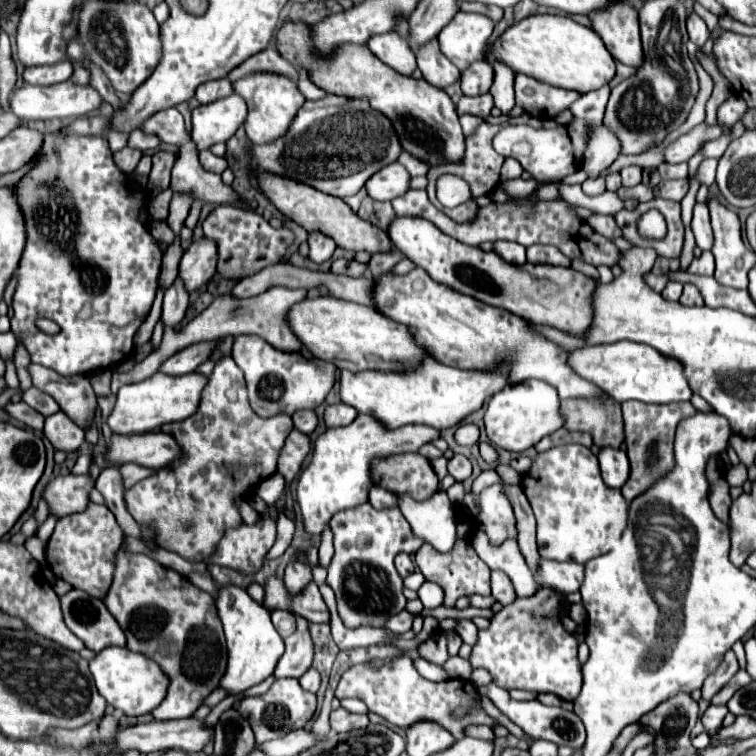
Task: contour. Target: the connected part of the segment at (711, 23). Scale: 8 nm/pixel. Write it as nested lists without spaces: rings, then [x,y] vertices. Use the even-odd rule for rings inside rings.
[[[694,4],[694,8],[696,8],[696,14],[706,22],[706,26],[708,26],[708,30],[714,30],[716,26],[718,26],[718,16],[714,16],[712,12],[708,12],[704,6],[700,6],[700,4]]]

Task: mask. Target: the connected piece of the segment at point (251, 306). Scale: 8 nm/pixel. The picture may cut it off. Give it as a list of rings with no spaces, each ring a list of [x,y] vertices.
[[[274,286],[272,290],[266,290],[264,294],[258,294],[258,296],[248,298],[248,300],[236,300],[230,294],[218,296],[204,312],[200,312],[194,320],[190,320],[182,330],[166,326],[160,346],[152,354],[148,354],[142,362],[138,362],[130,372],[114,372],[112,374],[112,394],[116,394],[118,388],[124,386],[124,384],[134,384],[134,382],[142,382],[142,380],[150,378],[152,374],[158,372],[158,368],[172,354],[180,352],[182,348],[190,346],[190,344],[204,342],[204,340],[216,340],[216,338],[222,338],[222,336],[236,336],[236,334],[256,334],[256,336],[262,336],[268,344],[276,346],[278,350],[298,350],[300,352],[302,344],[292,334],[292,330],[286,322],[286,314],[288,314],[292,304],[302,302],[304,298],[306,298],[306,290],[302,290],[302,288],[288,290],[284,286]]]

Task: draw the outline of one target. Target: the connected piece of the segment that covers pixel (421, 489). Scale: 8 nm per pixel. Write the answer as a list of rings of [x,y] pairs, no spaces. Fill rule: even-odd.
[[[396,454],[382,458],[372,466],[372,484],[392,490],[392,494],[412,494],[418,502],[432,498],[438,490],[438,478],[428,458],[420,454]]]

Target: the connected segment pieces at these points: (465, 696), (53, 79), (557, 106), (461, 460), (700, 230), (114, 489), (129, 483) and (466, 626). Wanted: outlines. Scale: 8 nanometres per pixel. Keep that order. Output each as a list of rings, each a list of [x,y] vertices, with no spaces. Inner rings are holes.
[[[398,656],[392,660],[386,660],[380,668],[372,668],[368,662],[356,664],[350,670],[346,670],[340,678],[340,684],[336,688],[336,698],[360,698],[370,712],[384,716],[390,724],[406,728],[418,720],[434,720],[442,724],[456,740],[464,736],[466,724],[486,724],[494,726],[496,720],[492,720],[478,702],[478,690],[470,680],[444,680],[444,682],[430,682],[422,678],[412,660],[408,656]],[[466,706],[468,712],[462,718],[454,718],[454,710]]]
[[[60,62],[52,66],[28,66],[28,70],[22,72],[22,80],[32,86],[52,86],[58,82],[64,82],[72,76],[74,66],[70,62]]]
[[[516,74],[514,92],[516,92],[516,104],[524,112],[540,120],[558,116],[562,110],[568,110],[570,104],[576,102],[576,98],[582,96],[580,92],[574,92],[574,90],[552,88],[524,74]]]
[[[454,454],[454,458],[448,462],[448,472],[458,480],[458,482],[464,482],[470,478],[472,474],[472,464],[466,456],[462,454]]]
[[[696,204],[694,206],[694,218],[692,218],[692,230],[698,242],[700,250],[710,250],[712,248],[712,228],[710,228],[710,218],[708,218],[708,206],[706,204]]]
[[[104,468],[96,480],[96,488],[102,492],[106,506],[112,510],[122,530],[136,528],[134,518],[126,512],[126,506],[124,506],[124,490],[122,490],[122,478],[118,468]]]
[[[124,464],[124,466],[120,466],[120,472],[122,472],[122,476],[124,476],[124,490],[132,488],[132,486],[134,486],[136,482],[140,482],[142,478],[154,474],[154,470],[142,468],[142,466],[136,466],[136,464]]]
[[[460,620],[458,626],[456,626],[456,632],[460,634],[460,638],[462,638],[466,644],[470,644],[470,646],[476,644],[476,632],[478,632],[478,628],[474,626],[472,620]]]

